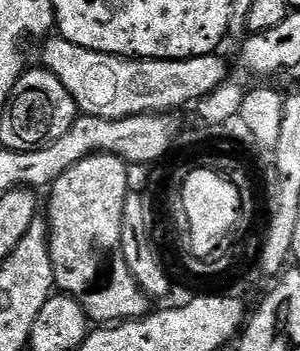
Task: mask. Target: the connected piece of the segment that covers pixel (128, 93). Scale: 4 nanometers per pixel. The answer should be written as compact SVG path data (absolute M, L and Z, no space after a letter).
M53 34L44 41L40 63L55 74L71 94L84 115L95 118L127 118L148 112L167 114L184 104L196 105L230 79L229 68L221 54L192 56L186 60L139 60L112 56L67 42Z

